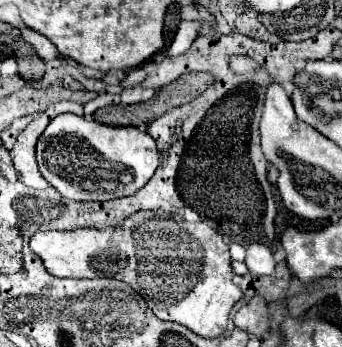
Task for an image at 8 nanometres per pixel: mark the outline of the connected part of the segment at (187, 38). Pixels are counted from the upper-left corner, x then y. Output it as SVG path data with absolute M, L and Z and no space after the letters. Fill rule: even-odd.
M196 20L182 22L176 36L174 36L174 40L172 40L172 44L170 44L170 48L168 48L168 54L170 56L184 54L194 44L198 34L200 34L200 22L196 22Z

